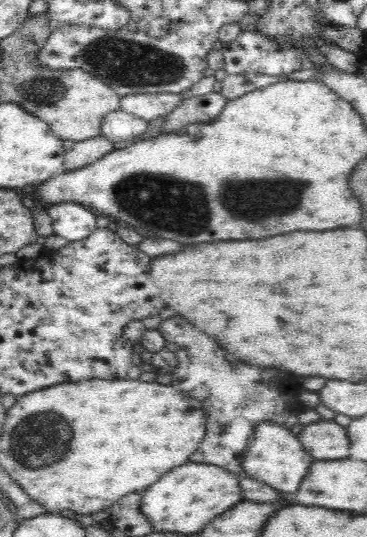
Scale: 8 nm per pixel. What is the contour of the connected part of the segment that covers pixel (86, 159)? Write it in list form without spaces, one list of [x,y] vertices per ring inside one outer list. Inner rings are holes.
[[[101,135],[76,143],[72,150],[66,152],[61,172],[69,173],[96,162],[113,151],[112,144]]]

